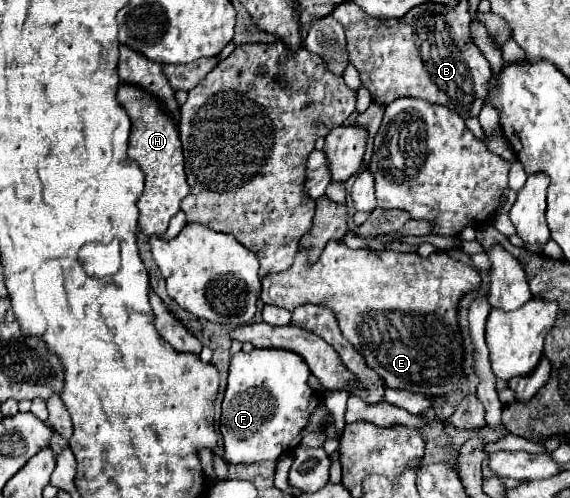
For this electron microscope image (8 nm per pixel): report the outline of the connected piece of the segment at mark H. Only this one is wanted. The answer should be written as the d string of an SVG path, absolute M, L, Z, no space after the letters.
M122 82L118 86L118 100L132 120L128 158L138 162L138 166L146 174L144 194L138 200L138 210L140 210L138 226L140 226L140 232L146 236L152 236L152 234L162 236L168 228L170 218L180 210L180 200L190 190L186 184L186 174L184 174L184 156L182 156L178 126L174 118L170 118L162 102L140 86Z

